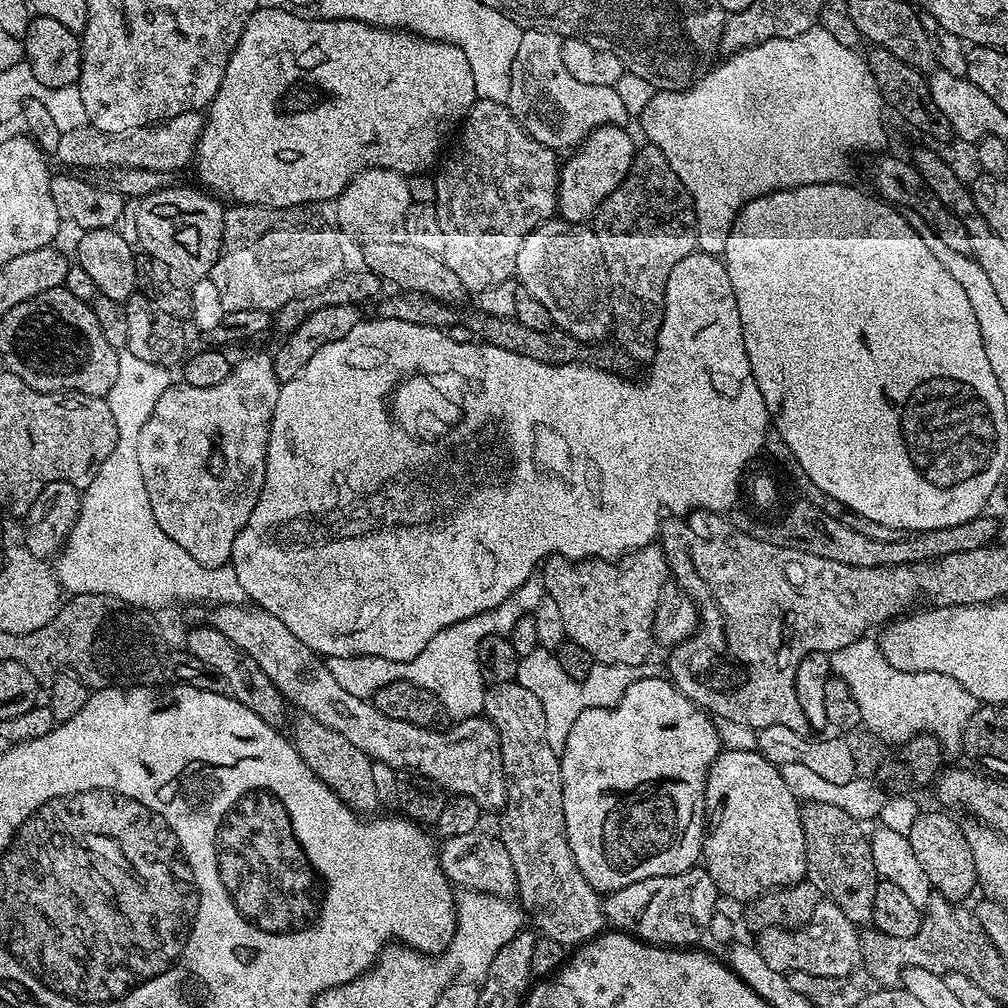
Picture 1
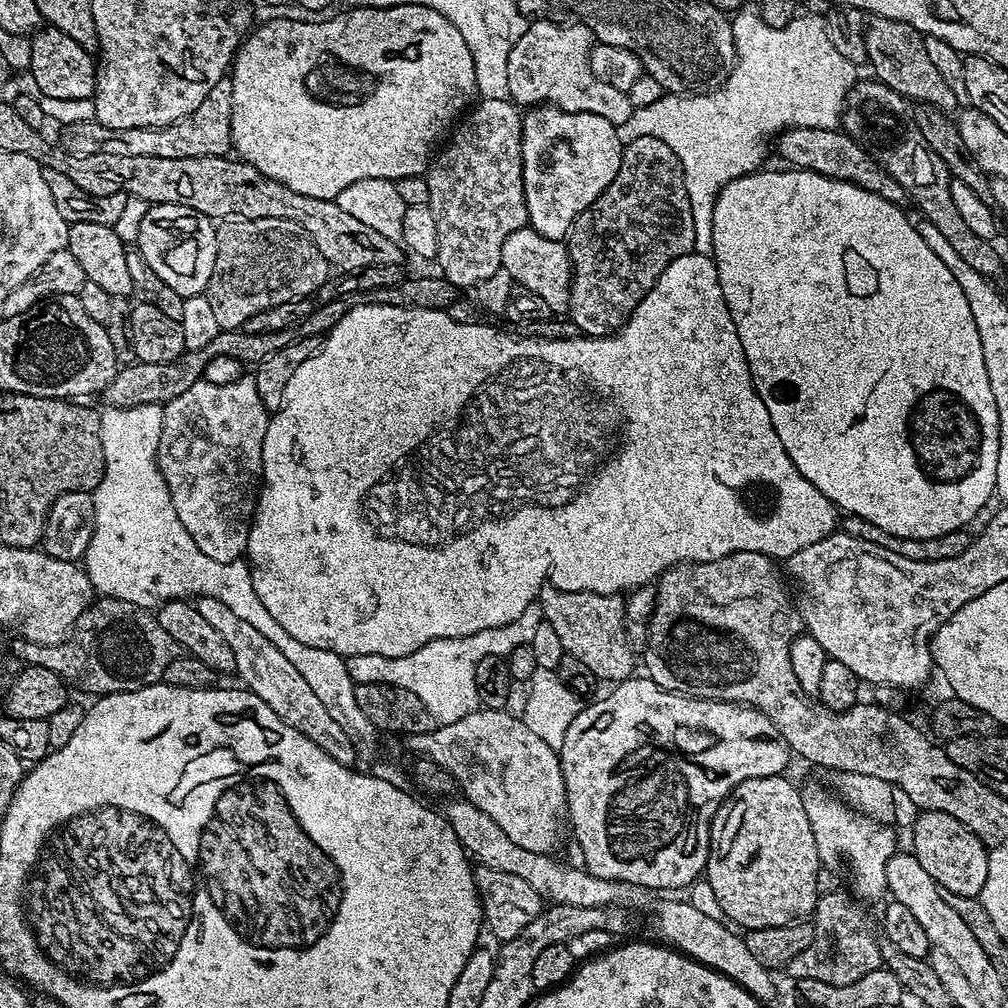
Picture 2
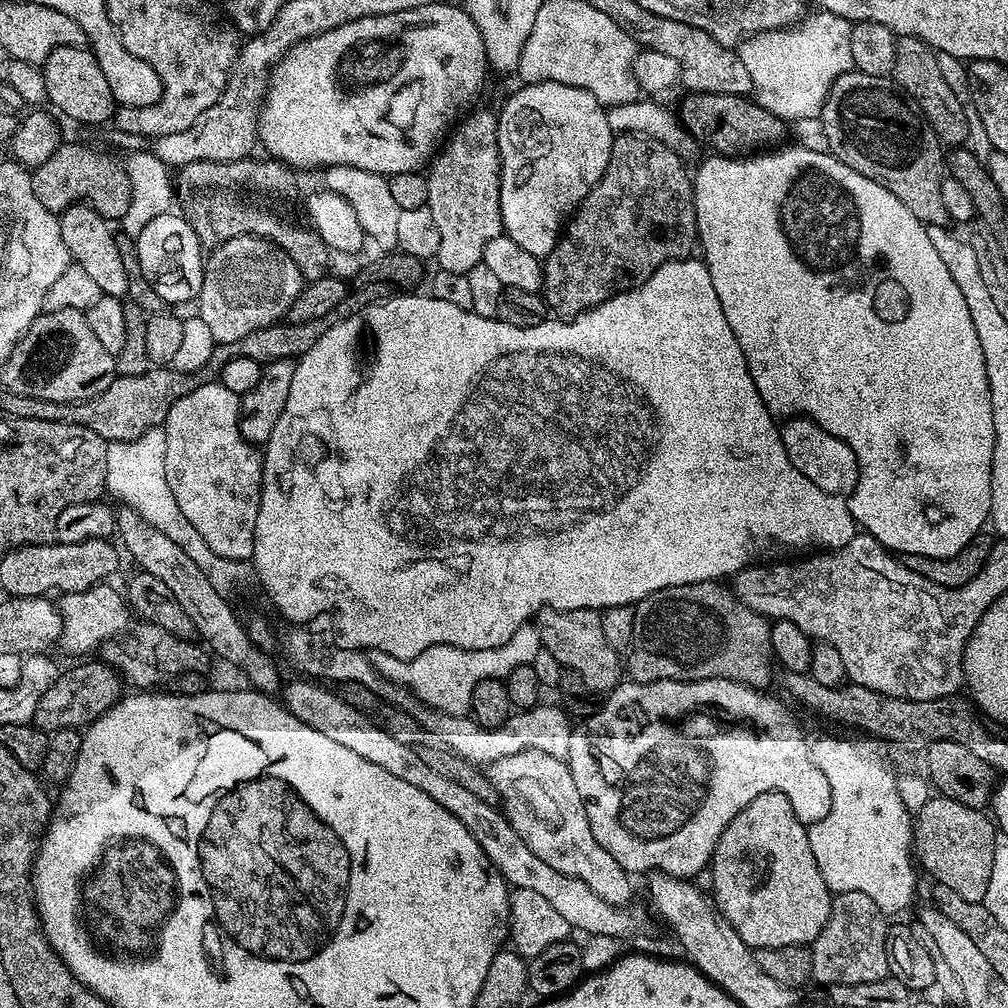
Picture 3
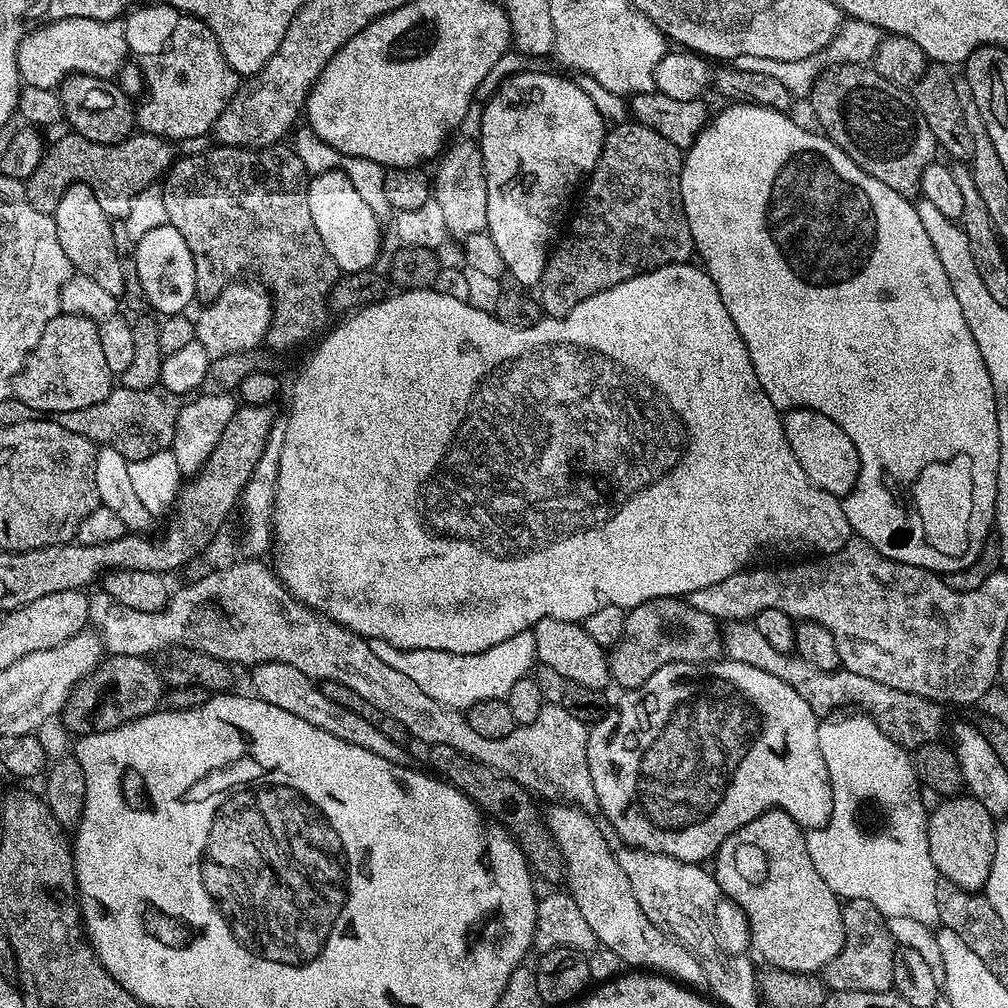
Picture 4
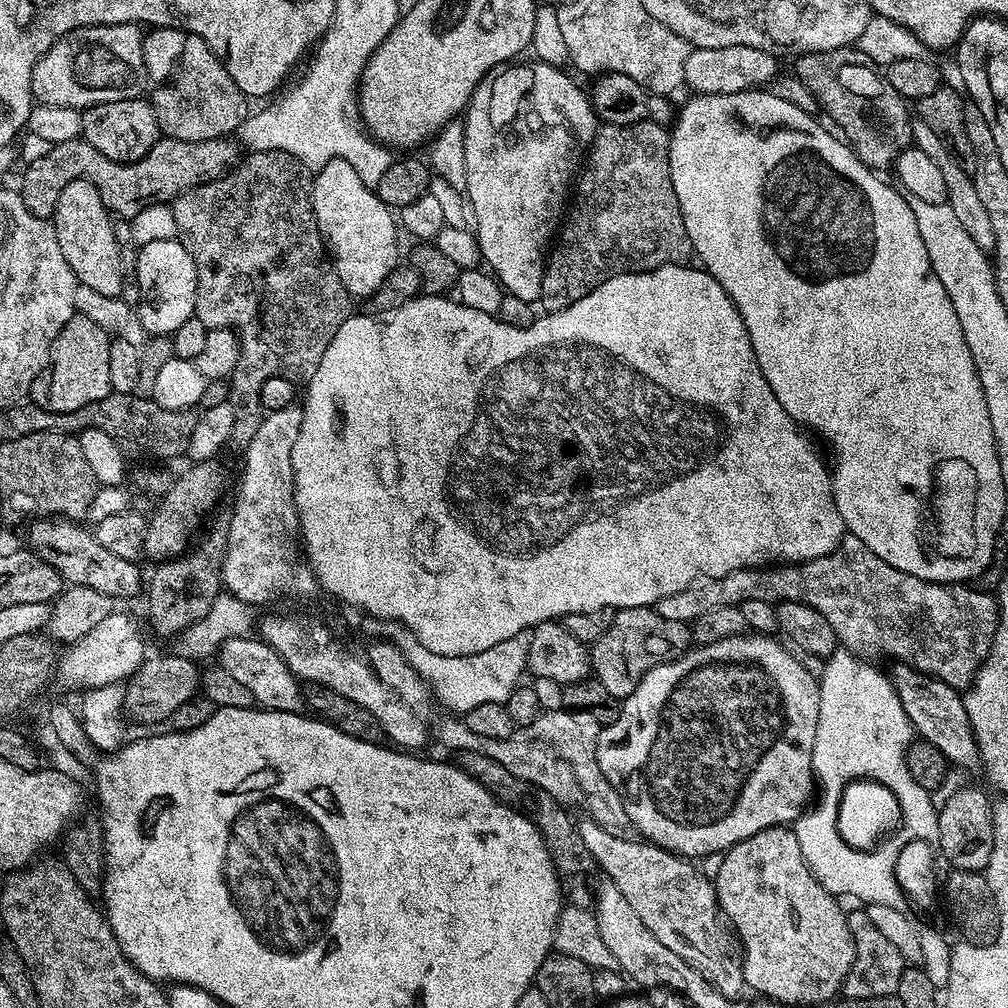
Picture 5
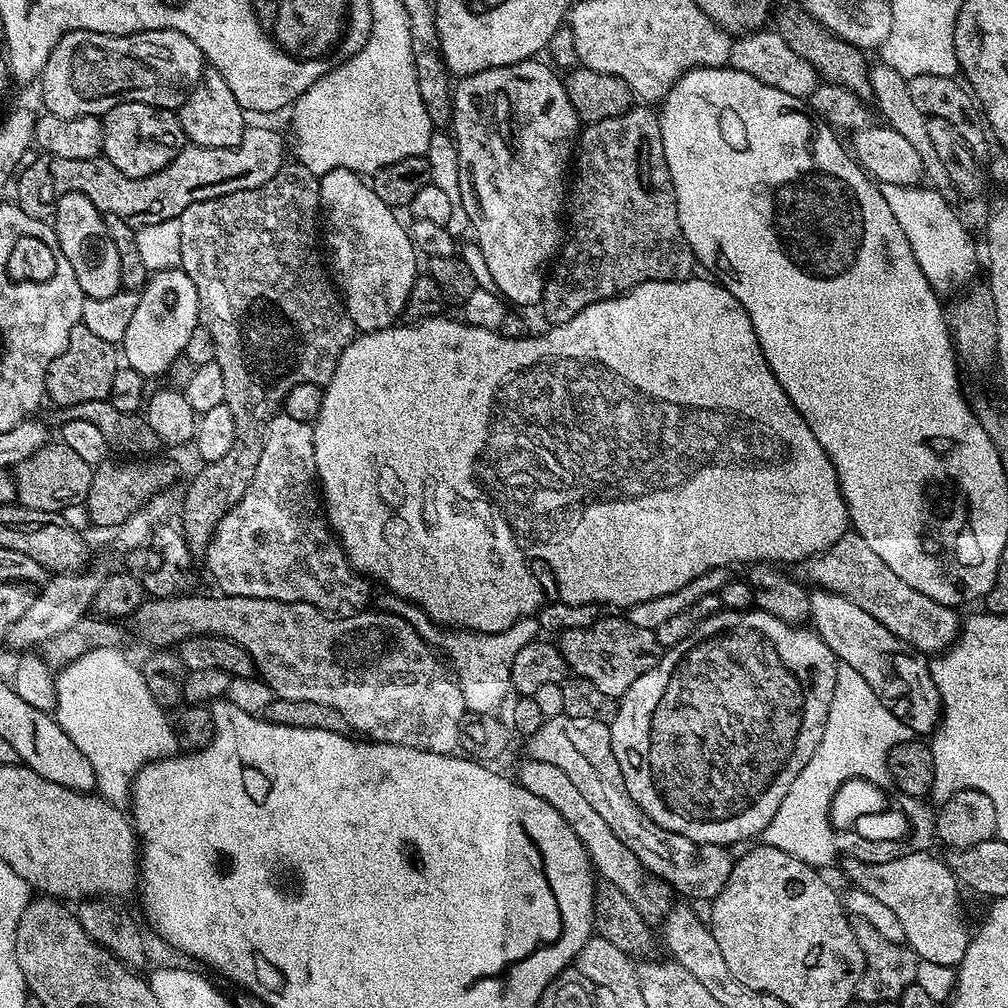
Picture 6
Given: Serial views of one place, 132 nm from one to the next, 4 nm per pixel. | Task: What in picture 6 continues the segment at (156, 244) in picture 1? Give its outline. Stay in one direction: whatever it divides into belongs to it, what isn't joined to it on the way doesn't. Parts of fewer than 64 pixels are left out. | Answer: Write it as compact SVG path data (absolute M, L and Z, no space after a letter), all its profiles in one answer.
M167 268L149 275L148 283L139 291L138 310L134 310L134 318L130 318L130 326L126 326L126 334L122 341L122 356L127 367L138 370L146 378L163 377L174 358L184 355L184 347L190 334L200 324L200 303L198 290L194 290L194 282L184 273L183 268Z

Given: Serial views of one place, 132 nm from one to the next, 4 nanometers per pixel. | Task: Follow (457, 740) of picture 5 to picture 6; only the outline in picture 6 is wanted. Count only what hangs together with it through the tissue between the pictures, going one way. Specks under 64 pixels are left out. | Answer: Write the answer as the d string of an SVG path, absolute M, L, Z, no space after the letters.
M550 716L545 719L537 733L527 737L527 755L538 762L550 762L558 770L570 774L570 782L578 786L586 802L602 814L602 819L618 834L618 838L640 860L649 873L655 874L665 885L673 884L689 901L711 902L726 886L732 873L734 856L723 844L696 844L682 834L668 832L658 822L654 822L630 798L618 758L612 749L612 729L602 722L590 718L570 718Z

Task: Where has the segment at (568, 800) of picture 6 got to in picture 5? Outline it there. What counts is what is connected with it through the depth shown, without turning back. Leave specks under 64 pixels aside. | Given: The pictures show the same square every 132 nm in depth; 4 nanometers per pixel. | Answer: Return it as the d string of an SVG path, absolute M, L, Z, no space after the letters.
M587 818L581 819L578 827L586 850L596 859L597 869L603 875L605 872L610 883L622 890L646 930L650 930L662 946L674 950L674 954L698 970L722 995L736 998L740 991L745 991L742 945L720 911L713 881L709 877L707 880L692 865L695 863L657 844L610 834Z

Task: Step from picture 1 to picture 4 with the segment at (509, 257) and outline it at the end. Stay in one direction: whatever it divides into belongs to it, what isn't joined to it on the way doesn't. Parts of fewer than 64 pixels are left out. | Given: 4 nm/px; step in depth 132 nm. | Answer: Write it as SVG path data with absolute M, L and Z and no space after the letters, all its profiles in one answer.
M464 140L439 157L440 165L434 172L434 198L446 222L449 237L463 242L470 234L485 231L486 222L486 178L484 177L484 159L479 143Z

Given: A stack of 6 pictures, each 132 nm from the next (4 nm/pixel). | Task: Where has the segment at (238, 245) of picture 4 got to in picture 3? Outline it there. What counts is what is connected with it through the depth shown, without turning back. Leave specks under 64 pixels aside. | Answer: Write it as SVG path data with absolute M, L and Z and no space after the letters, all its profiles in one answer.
M275 158L263 159L196 161L181 167L174 176L174 196L178 201L179 211L205 249L214 249L235 236L263 236L291 257L305 281L322 278L329 271L330 249L322 242L320 235L311 227L299 228L298 225L283 220L278 213L251 204L236 189L236 180L245 180L252 188L265 188L276 196L284 196L295 186L297 173L289 165L281 164Z

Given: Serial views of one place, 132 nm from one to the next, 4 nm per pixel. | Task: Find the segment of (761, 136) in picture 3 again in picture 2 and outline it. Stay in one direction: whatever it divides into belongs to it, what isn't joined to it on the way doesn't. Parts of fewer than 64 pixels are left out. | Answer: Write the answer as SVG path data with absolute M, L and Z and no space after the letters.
M839 127L834 128L786 128L775 137L776 152L785 160L785 165L796 170L817 172L826 178L845 180L862 190L870 190L891 204L903 205L906 197L902 186L890 178L885 168L881 168L873 153L868 152L857 140Z

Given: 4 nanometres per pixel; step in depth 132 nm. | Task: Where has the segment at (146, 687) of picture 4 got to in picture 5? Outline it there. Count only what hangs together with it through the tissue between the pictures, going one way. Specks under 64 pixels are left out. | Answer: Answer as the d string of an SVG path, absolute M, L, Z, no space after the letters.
M179 654L173 656L152 656L145 659L144 665L136 673L128 677L126 681L126 699L123 711L129 721L137 720L140 724L160 724L171 721L174 710L186 702L197 699L200 692L201 665L197 661Z

